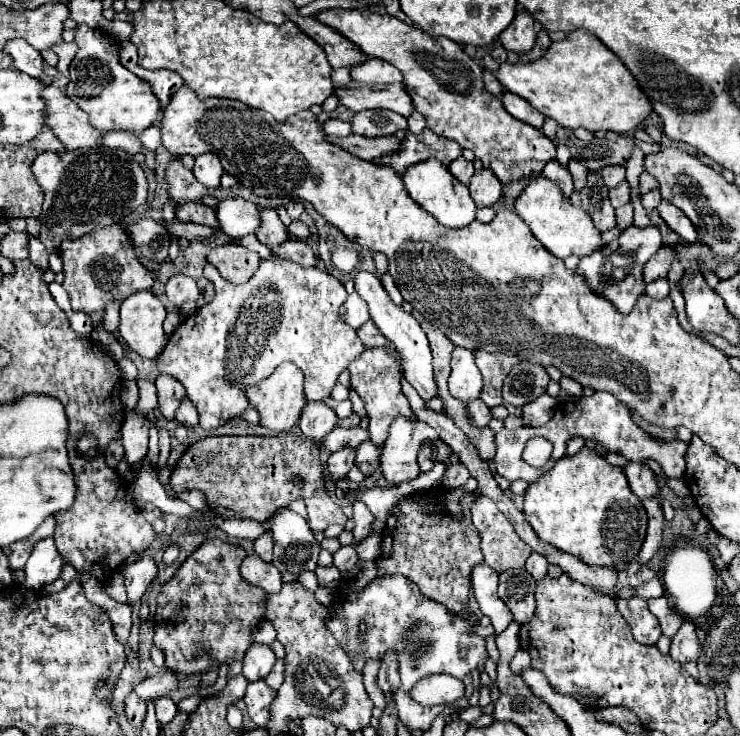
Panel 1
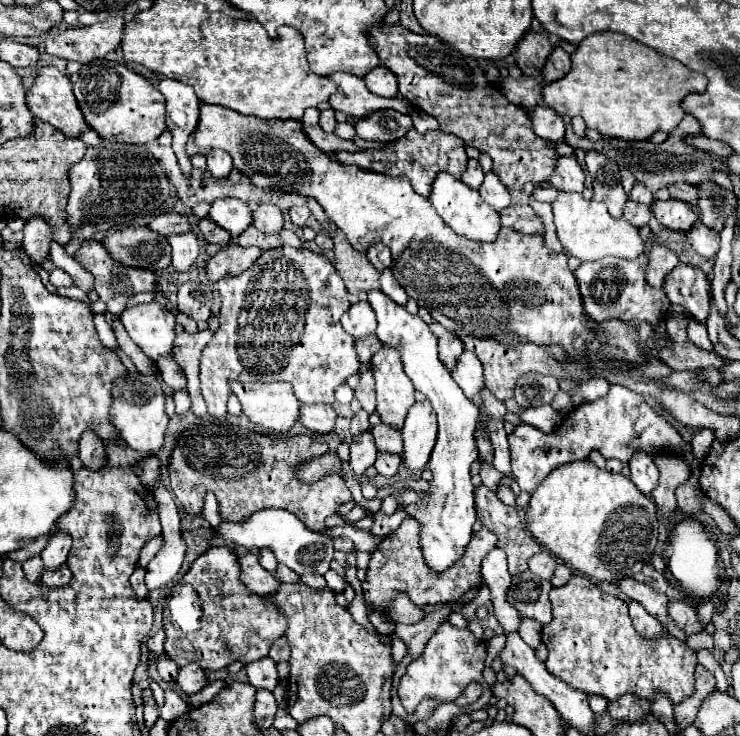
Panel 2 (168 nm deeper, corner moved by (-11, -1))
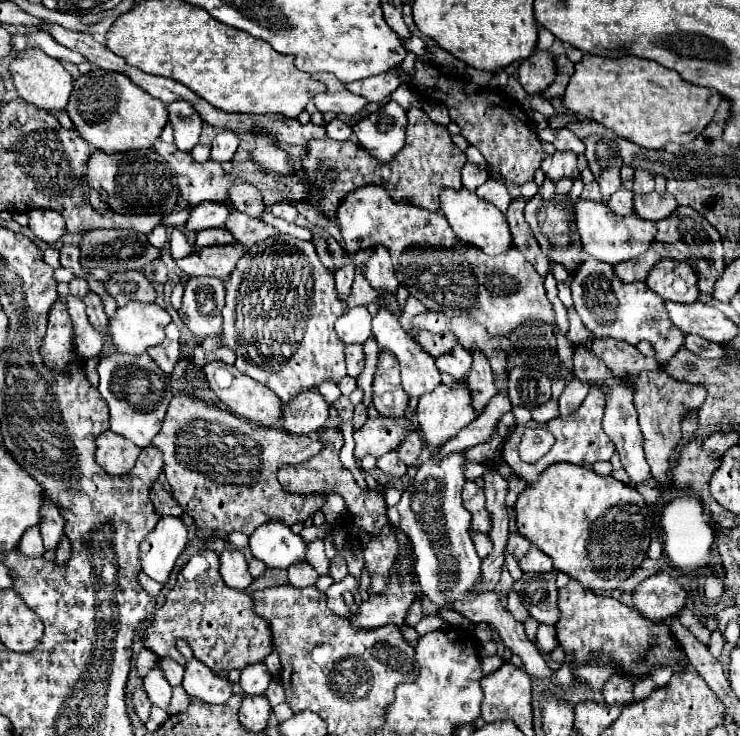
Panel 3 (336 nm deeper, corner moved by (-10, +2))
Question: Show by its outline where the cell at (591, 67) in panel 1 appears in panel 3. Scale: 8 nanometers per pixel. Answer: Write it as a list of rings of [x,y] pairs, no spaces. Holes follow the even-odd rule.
[[[585,54],[579,64],[575,64],[575,74],[563,96],[563,106],[583,118],[595,120],[605,128],[611,128],[617,136],[631,140],[637,146],[649,150],[661,150],[667,142],[677,142],[681,146],[693,142],[713,120],[717,106],[723,102],[723,96],[717,90],[701,88],[689,82],[683,82],[675,70],[659,66],[647,58],[639,56],[621,56],[621,58],[605,58],[595,54]]]

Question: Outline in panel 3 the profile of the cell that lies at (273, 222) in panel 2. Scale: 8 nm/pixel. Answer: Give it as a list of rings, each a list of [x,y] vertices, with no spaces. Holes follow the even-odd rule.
[[[235,182],[229,188],[229,202],[233,204],[233,208],[249,214],[253,218],[257,218],[259,214],[265,212],[265,206],[261,200],[263,200],[261,192],[249,182]]]

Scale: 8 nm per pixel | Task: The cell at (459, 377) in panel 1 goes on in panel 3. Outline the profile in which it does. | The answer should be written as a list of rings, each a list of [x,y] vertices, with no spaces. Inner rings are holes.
[[[455,346],[451,352],[435,358],[435,364],[441,372],[451,374],[455,380],[465,380],[471,370],[471,354],[463,346]]]

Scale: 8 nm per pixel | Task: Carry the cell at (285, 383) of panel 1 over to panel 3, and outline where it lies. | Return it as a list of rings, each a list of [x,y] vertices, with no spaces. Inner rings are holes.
[[[211,362],[203,366],[205,378],[209,382],[209,388],[217,394],[217,398],[227,404],[227,408],[241,418],[247,418],[251,422],[257,422],[261,426],[275,426],[281,420],[281,402],[275,398],[275,392],[267,390],[263,384],[255,382],[253,378],[241,374],[235,366],[227,366],[223,362]]]

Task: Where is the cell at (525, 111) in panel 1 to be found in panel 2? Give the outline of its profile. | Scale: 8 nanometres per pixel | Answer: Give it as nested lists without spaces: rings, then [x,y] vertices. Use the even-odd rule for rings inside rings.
[[[536,105],[536,107],[528,109],[528,117],[532,121],[534,133],[538,133],[540,137],[544,137],[544,139],[548,139],[552,143],[564,139],[564,121],[550,107]]]

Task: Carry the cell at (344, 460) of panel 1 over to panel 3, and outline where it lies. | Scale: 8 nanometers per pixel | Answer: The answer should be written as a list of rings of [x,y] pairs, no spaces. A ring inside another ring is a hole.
[[[369,418],[365,426],[355,432],[355,458],[363,458],[367,454],[379,458],[401,446],[413,430],[419,430],[419,424],[409,418]]]

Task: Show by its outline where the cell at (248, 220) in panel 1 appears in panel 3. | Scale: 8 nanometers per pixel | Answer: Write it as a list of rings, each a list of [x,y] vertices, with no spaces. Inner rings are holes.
[[[201,202],[191,208],[191,214],[185,222],[185,228],[189,232],[199,232],[207,228],[219,228],[225,226],[229,214],[229,206],[219,204],[219,202]]]

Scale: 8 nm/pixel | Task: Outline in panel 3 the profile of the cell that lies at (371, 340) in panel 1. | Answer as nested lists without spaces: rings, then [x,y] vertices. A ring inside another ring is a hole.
[[[359,344],[345,346],[345,362],[347,362],[347,376],[357,378],[363,370],[363,364],[365,364],[363,346],[359,346]]]

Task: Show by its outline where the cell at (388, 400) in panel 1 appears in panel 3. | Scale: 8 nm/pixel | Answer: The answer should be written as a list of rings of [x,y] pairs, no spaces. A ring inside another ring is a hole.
[[[389,350],[381,352],[379,362],[381,364],[373,380],[373,404],[381,416],[403,418],[409,404],[409,396],[401,388],[399,362]]]

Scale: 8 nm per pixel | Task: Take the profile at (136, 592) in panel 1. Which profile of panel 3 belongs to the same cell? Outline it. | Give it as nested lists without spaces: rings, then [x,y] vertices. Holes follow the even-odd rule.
[[[175,516],[161,518],[155,530],[147,534],[147,538],[143,538],[141,542],[139,560],[143,572],[149,578],[165,584],[185,544],[187,544],[187,528],[183,520]]]

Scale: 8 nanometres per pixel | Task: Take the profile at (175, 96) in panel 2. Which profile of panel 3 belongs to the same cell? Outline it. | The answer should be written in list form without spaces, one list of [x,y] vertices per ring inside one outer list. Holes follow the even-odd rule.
[[[173,102],[167,106],[169,110],[169,122],[175,130],[175,144],[181,152],[191,152],[193,146],[199,142],[203,120],[187,106],[187,102]]]

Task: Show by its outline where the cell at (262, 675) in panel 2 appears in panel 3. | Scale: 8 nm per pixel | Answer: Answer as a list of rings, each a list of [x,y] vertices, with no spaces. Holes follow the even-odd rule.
[[[259,662],[255,666],[247,666],[247,670],[241,672],[239,686],[245,696],[261,696],[267,690],[269,680],[271,680],[271,676],[267,672],[267,666],[263,662]]]

